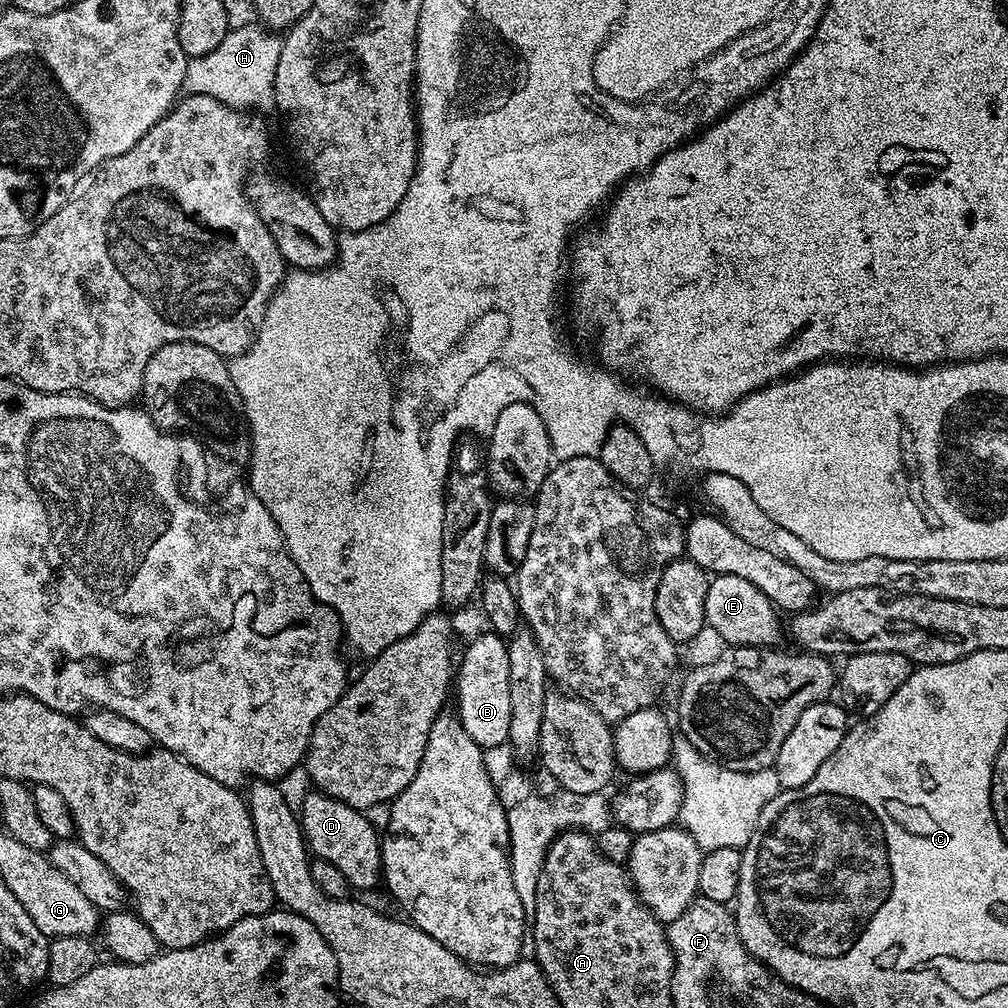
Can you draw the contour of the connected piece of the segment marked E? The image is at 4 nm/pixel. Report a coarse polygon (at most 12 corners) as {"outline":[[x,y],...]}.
{"outline":[[713,575],[706,624],[728,646],[772,646],[778,609],[746,578]]}

